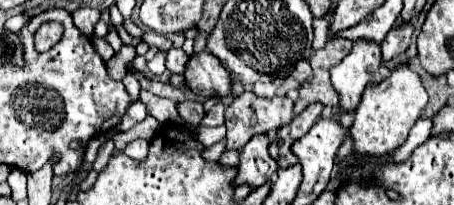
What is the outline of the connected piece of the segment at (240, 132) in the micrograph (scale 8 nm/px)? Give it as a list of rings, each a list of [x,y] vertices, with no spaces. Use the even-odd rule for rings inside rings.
[[[243,91],[233,97],[233,101],[225,109],[225,125],[227,125],[227,149],[241,149],[253,135],[271,133],[293,121],[293,101],[289,97],[257,97],[253,91]]]

